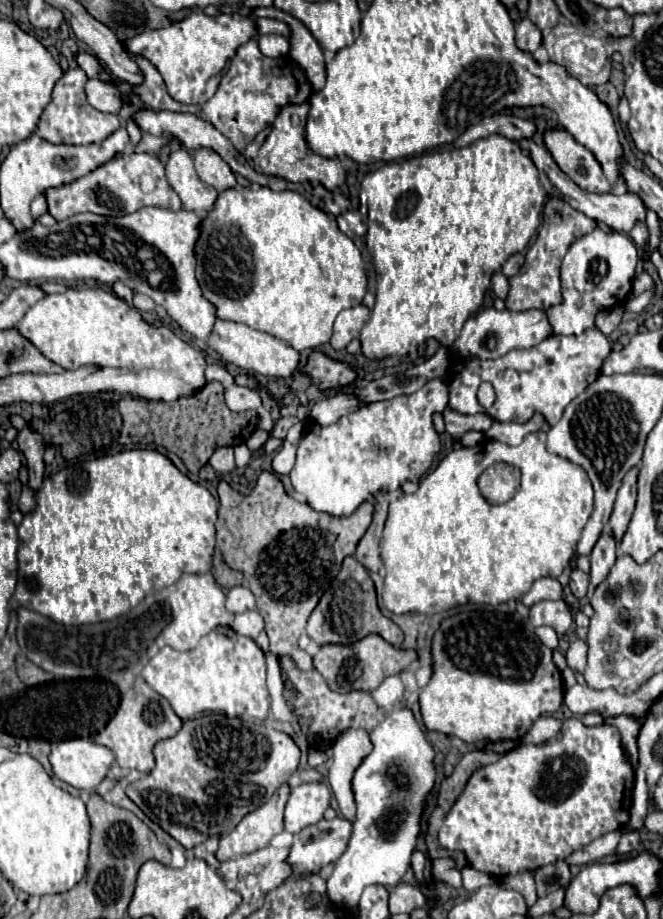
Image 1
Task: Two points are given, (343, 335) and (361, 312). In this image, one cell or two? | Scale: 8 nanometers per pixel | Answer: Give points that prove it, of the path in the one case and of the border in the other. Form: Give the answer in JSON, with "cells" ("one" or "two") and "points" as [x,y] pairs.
{"cells":"one","points":[[343,334],[348,324]]}

